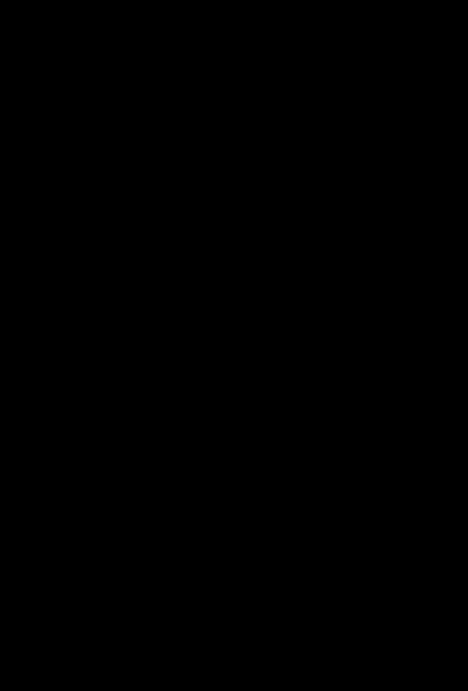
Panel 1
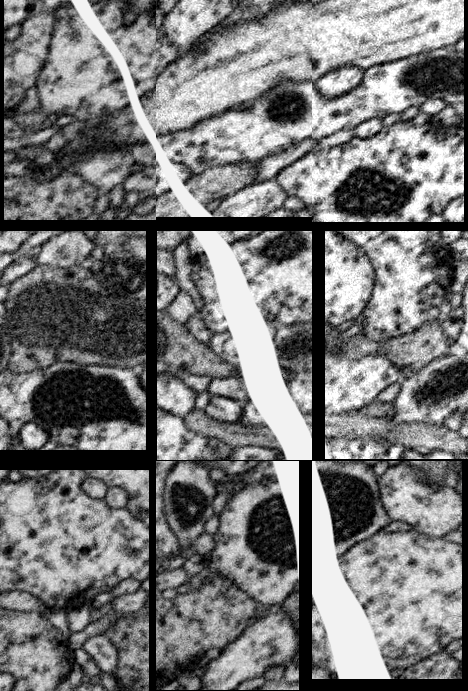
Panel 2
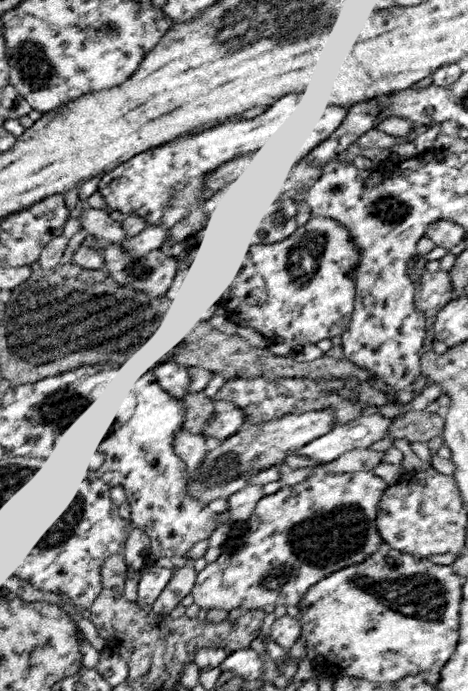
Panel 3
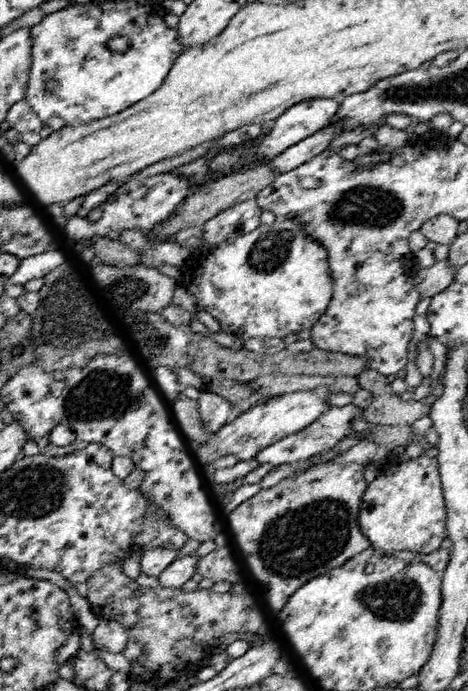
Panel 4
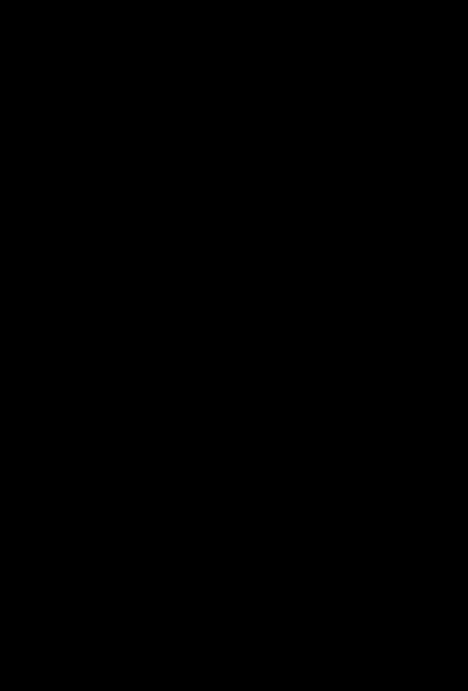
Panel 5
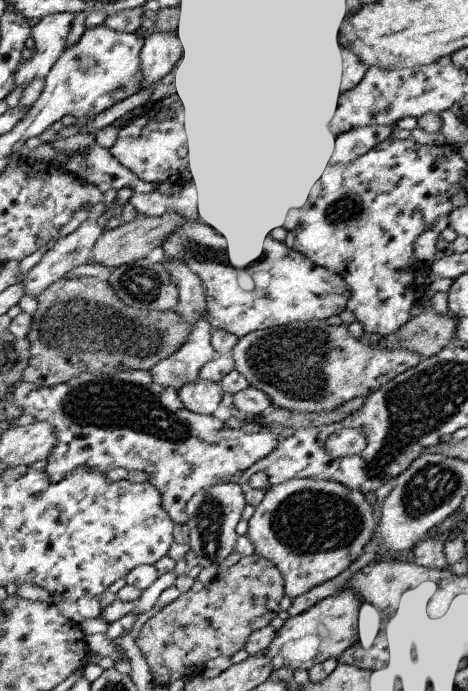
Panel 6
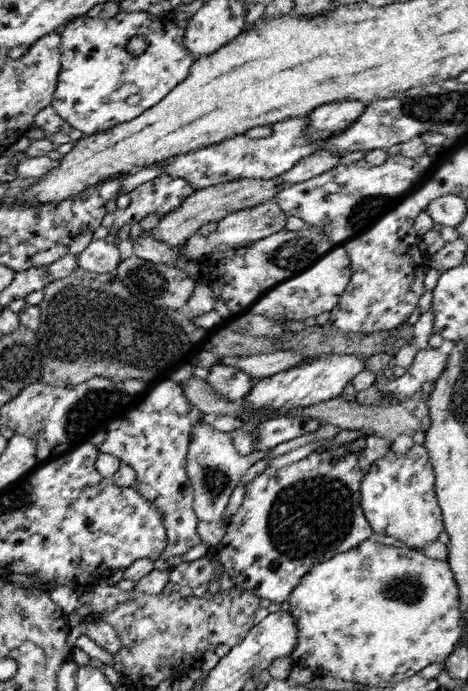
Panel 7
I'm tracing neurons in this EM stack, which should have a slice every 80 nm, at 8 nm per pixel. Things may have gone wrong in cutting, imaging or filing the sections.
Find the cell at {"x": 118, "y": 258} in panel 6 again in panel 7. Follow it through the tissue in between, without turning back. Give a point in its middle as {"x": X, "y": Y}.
{"x": 209, "y": 205}

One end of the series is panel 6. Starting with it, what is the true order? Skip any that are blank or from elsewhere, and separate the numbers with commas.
6, 2, 7, 4, 3

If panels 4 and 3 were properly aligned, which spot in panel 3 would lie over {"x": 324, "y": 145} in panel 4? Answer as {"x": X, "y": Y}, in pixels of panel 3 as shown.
{"x": 342, "y": 149}

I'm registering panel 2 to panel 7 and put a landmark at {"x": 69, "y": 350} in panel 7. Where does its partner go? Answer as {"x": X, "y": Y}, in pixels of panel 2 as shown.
{"x": 35, "y": 340}

